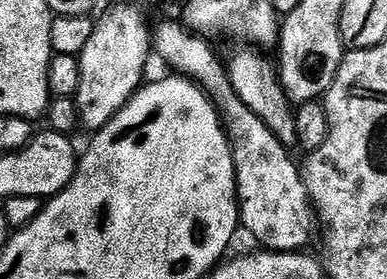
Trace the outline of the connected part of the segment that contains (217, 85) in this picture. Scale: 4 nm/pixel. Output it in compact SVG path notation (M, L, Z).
M179 21L176 22L164 22L158 28L155 27L153 36L152 36L152 46L155 52L174 70L177 75L186 77L191 81L198 83L201 90L204 91L205 94L208 95L208 98L211 100L212 105L215 107L217 111L220 113L221 126L224 129L224 134L228 138L228 142L231 145L232 158L235 161L236 166L236 187L237 187L237 201L240 207L240 221L242 223L243 229L248 229L250 233L253 234L254 237L257 238L258 241L264 245L264 248L267 248L272 252L300 252L300 249L303 248L304 245L307 244L311 238L314 238L314 230L312 234L312 226L314 227L314 211L312 209L312 204L308 200L308 193L306 192L306 188L304 187L304 179L302 177L302 170L299 165L296 166L292 163L292 158L290 155L289 147L283 146L281 142L278 140L276 136L268 128L265 126L265 122L261 120L261 118L256 114L250 112L248 106L242 103L242 98L238 96L237 90L233 86L233 82L231 79L231 75L229 74L227 65L222 64L221 60L218 58L217 54L212 50L211 46L213 46L207 39L201 38L199 35L193 34L187 27L184 26L183 23Z

